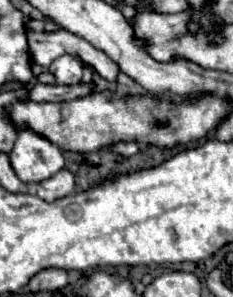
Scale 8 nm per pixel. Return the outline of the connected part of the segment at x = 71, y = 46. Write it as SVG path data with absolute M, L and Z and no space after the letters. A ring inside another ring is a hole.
M26 28L26 38L34 62L44 68L48 68L58 56L70 54L80 58L84 66L90 66L108 82L114 82L116 74L120 72L118 66L104 52L98 52L92 44L82 40L80 36L74 36L68 30L58 28L56 32L36 32L32 28Z

